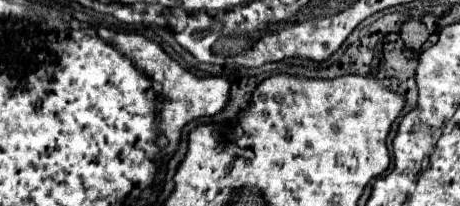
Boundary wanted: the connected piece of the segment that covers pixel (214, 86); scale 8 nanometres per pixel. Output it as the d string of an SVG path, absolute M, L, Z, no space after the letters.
M119 35L115 41L111 41L119 51L123 51L137 67L145 69L149 77L153 77L155 81L159 81L163 85L163 95L167 97L165 105L161 107L161 113L159 113L159 129L163 135L167 135L169 139L169 145L164 147L164 152L168 157L172 157L174 153L179 149L179 139L181 139L181 131L187 123L191 123L193 119L199 119L199 117L211 117L211 115L217 115L219 111L225 109L227 101L229 101L229 81L223 79L223 77L195 77L191 75L189 71L185 71L175 59L171 59L165 51L159 51L157 49L157 57L155 55L149 55L149 57L143 57L145 49L141 49L141 43L137 45L137 35Z

